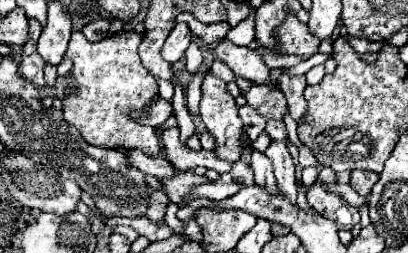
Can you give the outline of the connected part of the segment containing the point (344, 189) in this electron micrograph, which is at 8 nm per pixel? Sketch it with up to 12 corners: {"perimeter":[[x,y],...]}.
{"perimeter":[[348,184],[328,186],[329,193],[342,195],[349,205],[358,209],[366,199]]}

